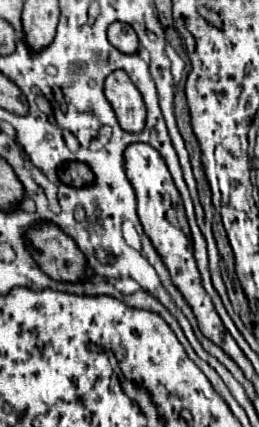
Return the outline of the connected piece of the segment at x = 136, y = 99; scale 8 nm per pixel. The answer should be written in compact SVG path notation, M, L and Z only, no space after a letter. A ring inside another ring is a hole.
M114 71L106 77L104 93L124 131L138 133L144 129L146 107L142 95L124 71Z

